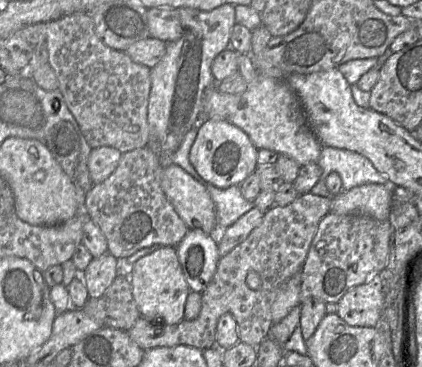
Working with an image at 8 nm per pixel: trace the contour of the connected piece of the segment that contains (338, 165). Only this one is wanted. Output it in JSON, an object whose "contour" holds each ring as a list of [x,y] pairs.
{"contour":[[[322,147],[317,163],[322,169],[320,179],[325,180],[331,172],[339,174],[342,191],[371,183],[394,186],[369,159],[354,151]]]}

